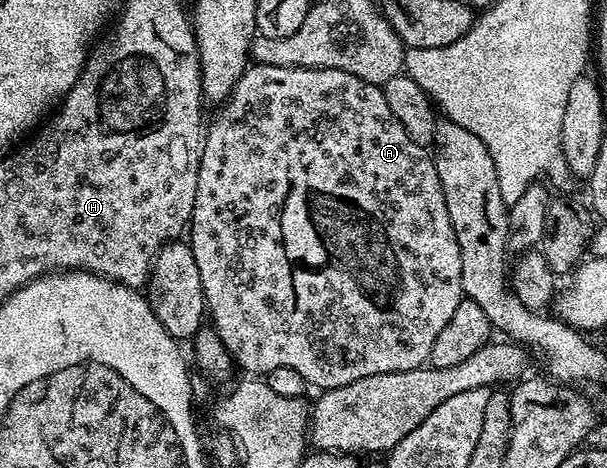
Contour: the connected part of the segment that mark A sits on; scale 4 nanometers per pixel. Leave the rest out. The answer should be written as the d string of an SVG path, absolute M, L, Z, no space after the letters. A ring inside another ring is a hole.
M255 63L248 66L247 72L237 81L233 93L222 104L219 120L208 126L203 141L203 152L197 173L197 201L193 205L193 213L189 224L189 242L193 249L193 257L197 257L197 269L201 269L201 289L207 302L206 314L213 324L213 330L221 337L225 349L231 354L234 366L239 367L251 377L265 377L273 369L294 369L305 377L312 387L328 391L341 385L353 385L353 381L361 381L361 377L373 377L377 373L406 373L409 369L424 366L431 358L433 341L437 341L437 333L449 325L449 317L457 310L457 305L465 297L461 285L461 249L457 245L457 237L453 233L453 225L449 221L449 209L445 205L445 193L441 189L441 177L437 177L435 160L428 148L417 145L405 129L401 129L401 121L393 117L389 105L385 105L383 88L380 84L361 81L361 77L353 77L353 73L345 73L341 69L317 69L316 67L282 67L281 65L265 65Z

